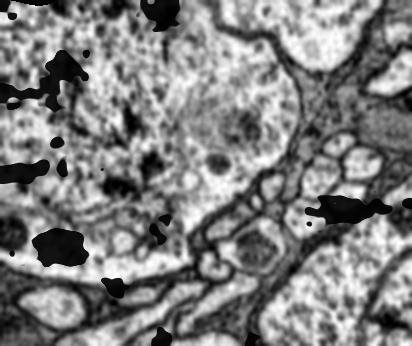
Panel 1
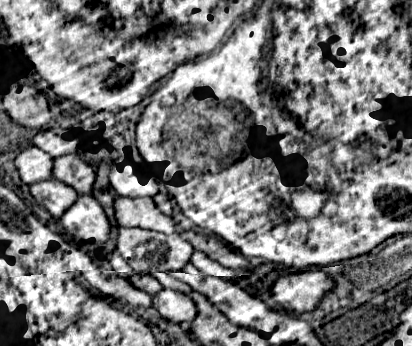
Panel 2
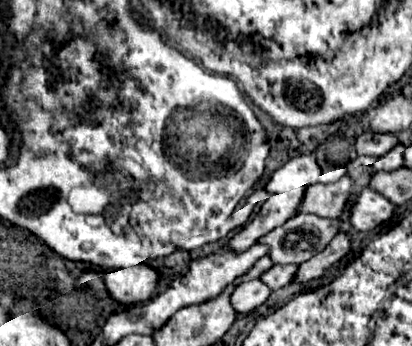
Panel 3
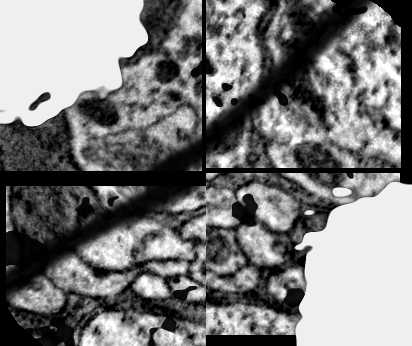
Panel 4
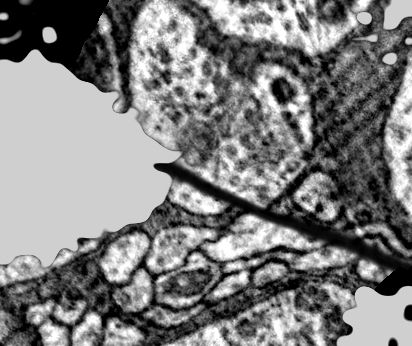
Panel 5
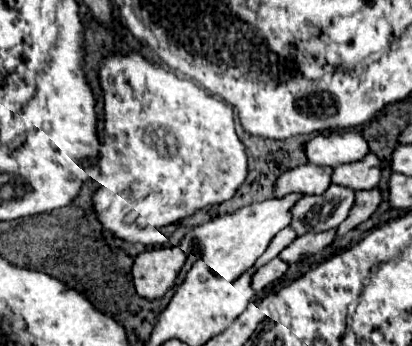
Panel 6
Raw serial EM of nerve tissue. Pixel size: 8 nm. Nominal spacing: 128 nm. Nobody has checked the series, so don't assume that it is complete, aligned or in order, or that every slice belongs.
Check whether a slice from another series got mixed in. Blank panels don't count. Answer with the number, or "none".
none

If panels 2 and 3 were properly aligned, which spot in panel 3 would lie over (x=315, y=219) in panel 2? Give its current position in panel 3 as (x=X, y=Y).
(x=99, y=226)

